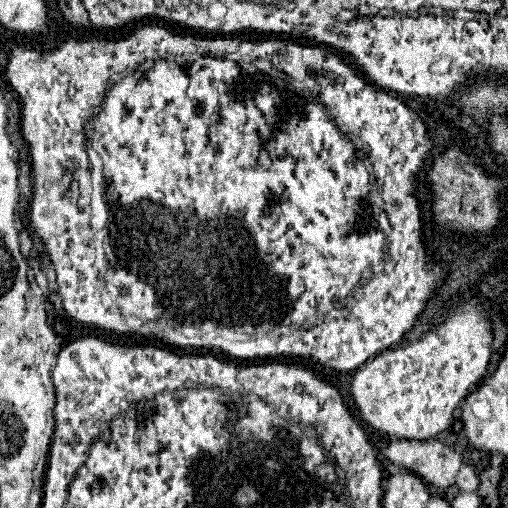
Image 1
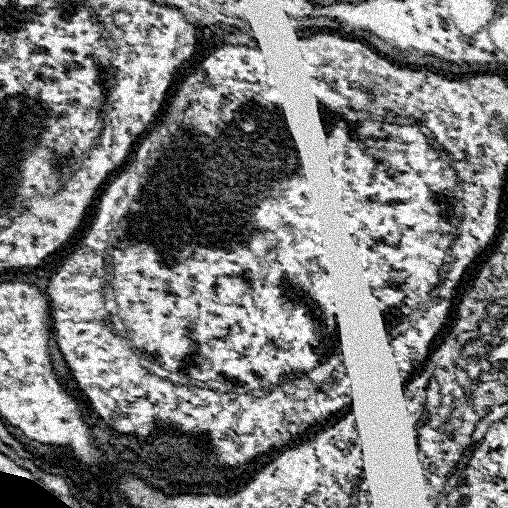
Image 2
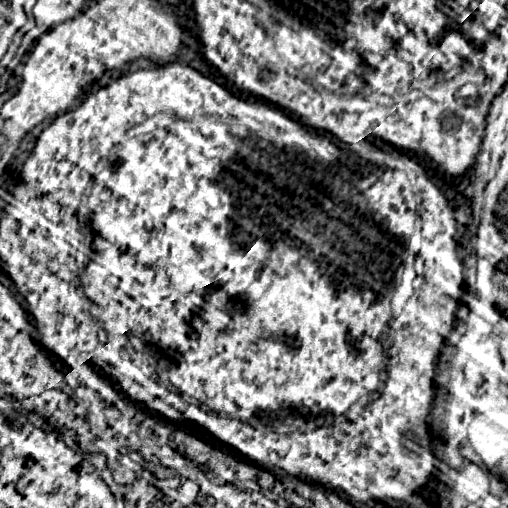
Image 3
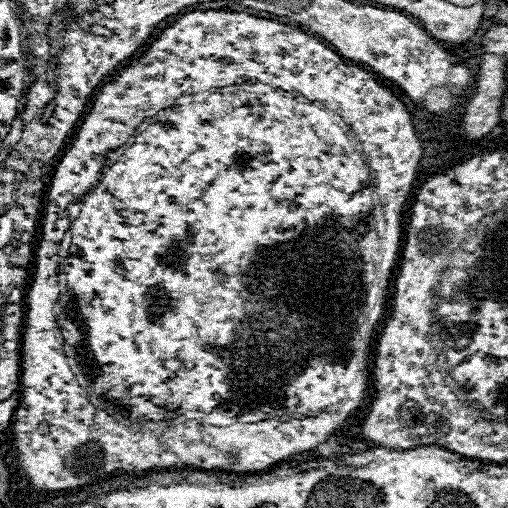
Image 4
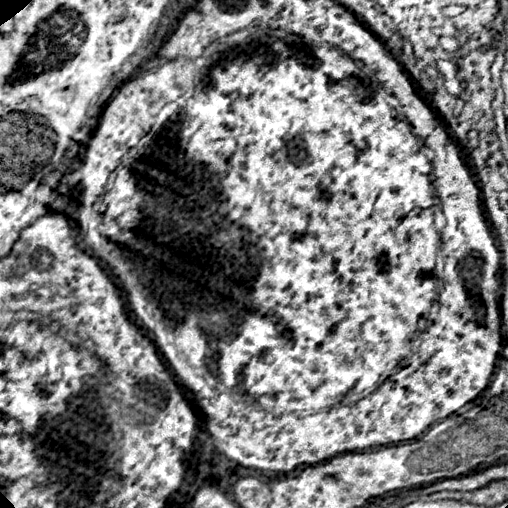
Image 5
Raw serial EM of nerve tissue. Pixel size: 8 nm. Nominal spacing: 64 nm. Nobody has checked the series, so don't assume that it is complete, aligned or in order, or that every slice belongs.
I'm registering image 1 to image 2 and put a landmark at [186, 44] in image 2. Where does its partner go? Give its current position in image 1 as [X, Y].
[80, 351]

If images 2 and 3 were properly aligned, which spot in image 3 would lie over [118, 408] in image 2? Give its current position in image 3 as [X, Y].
[63, 141]

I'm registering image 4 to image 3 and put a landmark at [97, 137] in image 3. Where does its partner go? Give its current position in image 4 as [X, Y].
[322, 90]

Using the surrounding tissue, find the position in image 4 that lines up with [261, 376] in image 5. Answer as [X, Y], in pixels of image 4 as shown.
[346, 175]

